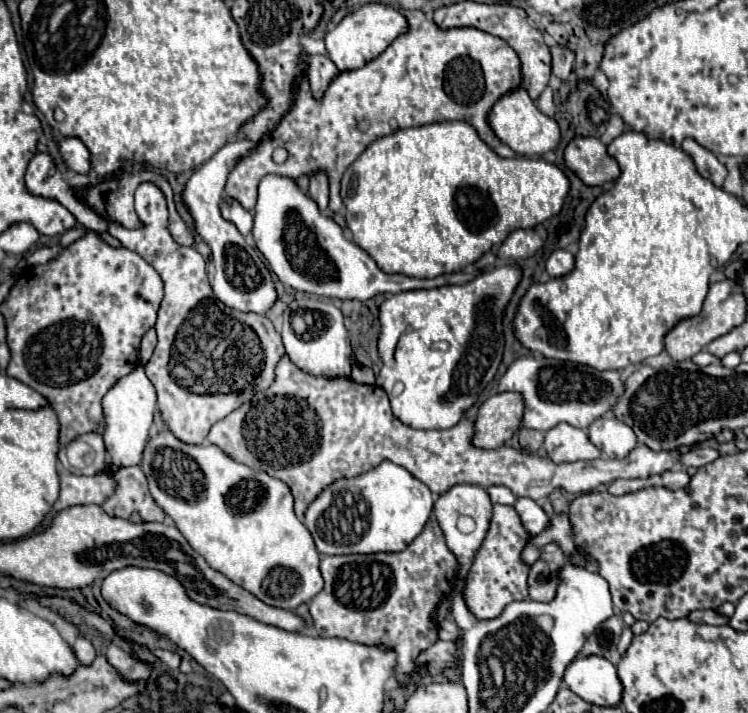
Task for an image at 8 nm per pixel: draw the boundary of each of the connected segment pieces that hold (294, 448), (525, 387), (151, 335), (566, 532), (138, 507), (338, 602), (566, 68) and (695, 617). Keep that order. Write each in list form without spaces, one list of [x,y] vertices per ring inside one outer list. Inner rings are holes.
[[[288,357],[276,367],[276,381],[264,393],[256,393],[248,403],[218,421],[210,433],[208,443],[220,447],[232,459],[266,471],[270,477],[282,479],[292,495],[296,517],[304,521],[308,505],[334,481],[344,477],[358,477],[382,461],[392,461],[416,479],[426,483],[436,495],[446,493],[458,483],[472,483],[480,487],[506,485],[516,497],[540,499],[548,497],[556,487],[568,493],[586,493],[612,483],[614,479],[636,479],[664,473],[676,465],[676,457],[690,447],[678,451],[652,451],[638,445],[624,459],[594,459],[576,463],[552,463],[546,457],[516,451],[512,447],[498,447],[484,451],[472,445],[472,421],[462,417],[446,431],[418,431],[412,429],[390,411],[390,401],[384,389],[376,385],[358,385],[352,379],[314,377],[298,369]],[[304,411],[312,411],[316,419],[308,425]]]
[[[526,355],[516,359],[500,377],[496,393],[506,393],[506,391],[516,391],[522,395],[524,399],[522,425],[526,429],[548,431],[562,421],[580,429],[588,429],[592,421],[610,411],[612,403],[616,403],[616,399],[620,397],[620,391],[624,391],[624,383],[618,371],[598,373],[592,367]]]
[[[150,329],[150,331],[144,335],[142,345],[140,345],[140,363],[142,363],[142,365],[146,365],[146,363],[148,363],[148,359],[152,357],[156,343],[158,343],[158,339],[156,339],[156,331],[154,331],[154,329]]]
[[[554,513],[550,517],[550,525],[538,537],[532,537],[530,543],[556,543],[564,551],[564,555],[572,555],[576,545],[572,541],[572,527],[568,513]]]
[[[120,467],[118,471],[110,471],[116,487],[114,493],[104,501],[102,509],[120,519],[128,519],[132,513],[138,513],[142,521],[164,523],[164,511],[154,503],[148,493],[148,481],[142,469],[136,467]]]
[[[434,517],[400,553],[322,557],[320,571],[324,589],[310,601],[312,623],[320,637],[342,637],[394,651],[394,679],[398,683],[406,683],[412,675],[428,675],[428,663],[420,663],[418,657],[438,641],[432,613],[456,583],[456,559],[448,551]]]
[[[552,47],[552,75],[558,77],[560,81],[568,81],[572,73],[572,63],[574,63],[574,53],[566,47]]]
[[[700,609],[700,611],[692,611],[692,615],[688,615],[688,619],[692,619],[694,623],[706,623],[706,625],[728,625],[730,617],[720,615],[714,609]]]

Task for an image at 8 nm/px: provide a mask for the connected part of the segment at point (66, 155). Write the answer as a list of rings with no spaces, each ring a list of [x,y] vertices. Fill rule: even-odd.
[[[64,137],[58,143],[60,155],[64,163],[76,171],[76,173],[88,173],[90,171],[90,153],[86,145],[78,137]]]

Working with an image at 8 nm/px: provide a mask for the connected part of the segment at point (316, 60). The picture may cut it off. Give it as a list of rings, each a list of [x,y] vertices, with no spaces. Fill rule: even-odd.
[[[310,55],[308,57],[308,79],[316,99],[320,99],[330,85],[330,81],[338,75],[336,65],[326,55]]]

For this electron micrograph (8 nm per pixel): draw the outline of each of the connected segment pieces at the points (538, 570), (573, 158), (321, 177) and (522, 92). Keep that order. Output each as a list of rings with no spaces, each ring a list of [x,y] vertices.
[[[540,559],[530,567],[528,591],[532,601],[550,603],[556,597],[556,591],[560,585],[560,569],[562,565],[546,559]]]
[[[576,137],[564,151],[566,165],[590,187],[612,183],[620,177],[620,165],[608,155],[606,145],[596,137]]]
[[[316,173],[310,177],[308,195],[316,201],[318,209],[326,215],[328,213],[328,179],[324,173]]]
[[[518,87],[506,95],[502,95],[496,105],[492,107],[490,115],[488,115],[488,123],[492,127],[492,131],[496,133],[496,137],[506,143],[510,149],[514,149],[518,155],[522,157],[540,157],[548,151],[554,151],[560,143],[560,127],[558,123],[544,115],[536,105],[534,101],[530,99],[530,95],[526,93],[526,89]]]

